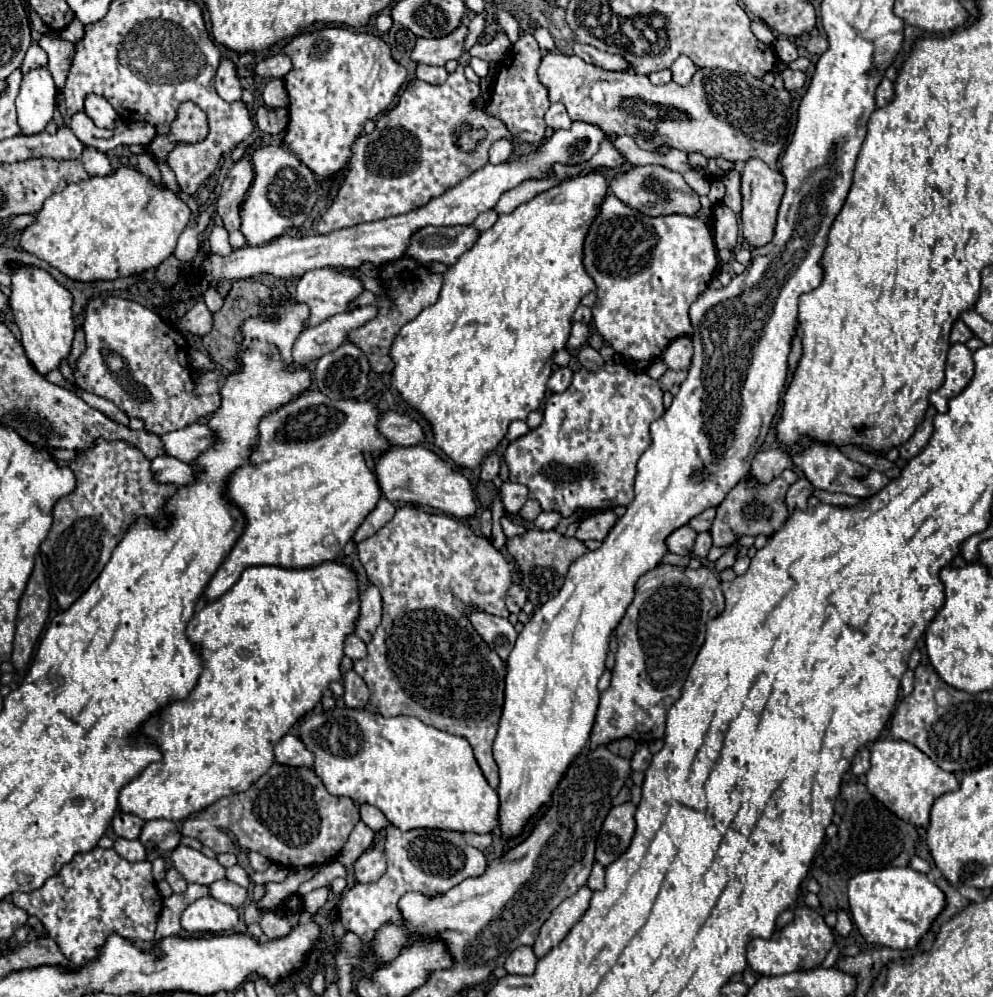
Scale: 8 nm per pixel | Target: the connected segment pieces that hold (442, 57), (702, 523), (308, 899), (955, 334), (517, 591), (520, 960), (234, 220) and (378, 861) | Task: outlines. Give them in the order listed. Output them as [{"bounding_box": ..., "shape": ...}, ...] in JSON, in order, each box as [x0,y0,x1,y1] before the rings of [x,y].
[{"bounding_box":[412,24,468,66],"shape":[[[460,24],[448,36],[418,38],[416,48],[412,50],[412,60],[432,66],[444,66],[448,60],[458,60],[460,54],[464,52],[466,34],[468,34],[468,26]]]},{"bounding_box":[688,508,716,532],"shape":[[[708,508],[708,510],[704,510],[702,514],[694,516],[694,518],[688,522],[688,526],[694,528],[696,532],[706,532],[706,530],[710,530],[714,516],[716,516],[716,510],[714,510],[714,508]]]},{"bounding_box":[304,886,330,914],"shape":[[[324,886],[324,888],[318,888],[318,890],[312,890],[310,894],[304,896],[304,910],[310,912],[310,914],[316,914],[328,900],[328,894],[330,894],[330,888]]]},{"bounding_box":[950,320,972,344],"shape":[[[956,320],[954,326],[952,326],[952,334],[950,334],[950,342],[956,344],[956,342],[968,342],[972,338],[972,330],[962,322],[962,320]]]},{"bounding_box":[506,584,526,614],"shape":[[[512,584],[510,590],[508,590],[508,598],[506,598],[508,610],[514,612],[514,614],[518,614],[524,604],[526,604],[526,592],[524,592],[524,588],[518,586],[518,584]]]},{"bounding_box":[504,946,536,974],"shape":[[[530,946],[516,948],[504,962],[504,968],[508,974],[532,974],[536,968],[536,956]]]},{"bounding_box":[216,158,254,232],"shape":[[[242,158],[234,162],[232,170],[228,172],[226,180],[222,182],[220,196],[216,200],[216,212],[224,222],[224,228],[228,232],[234,232],[240,228],[240,216],[238,216],[238,206],[246,196],[246,190],[250,188],[254,178],[254,170],[250,160]]]},{"bounding_box":[354,848,386,884],"shape":[[[376,848],[366,850],[366,852],[356,860],[354,872],[356,872],[358,882],[362,882],[362,884],[376,882],[376,880],[386,872],[386,856],[384,856],[384,852],[380,852],[380,850],[376,850]]]}]

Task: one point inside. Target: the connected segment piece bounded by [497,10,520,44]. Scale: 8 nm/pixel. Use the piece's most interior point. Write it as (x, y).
(509, 24)

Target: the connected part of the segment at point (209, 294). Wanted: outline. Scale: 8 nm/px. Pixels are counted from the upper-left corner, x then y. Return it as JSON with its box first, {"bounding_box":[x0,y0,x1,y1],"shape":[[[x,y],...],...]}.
{"bounding_box":[204,286,222,312],"shape":[[[210,286],[210,288],[204,292],[204,300],[206,300],[206,304],[208,304],[208,308],[210,308],[212,312],[220,310],[220,306],[222,306],[222,296],[220,296],[220,292],[218,292],[214,286]]]}

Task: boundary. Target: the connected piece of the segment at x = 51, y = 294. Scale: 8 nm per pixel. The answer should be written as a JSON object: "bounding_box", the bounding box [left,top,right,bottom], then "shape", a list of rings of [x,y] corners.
{"bounding_box":[10,262,74,374],"shape":[[[10,262],[12,284],[10,284],[10,310],[14,322],[22,332],[22,346],[32,362],[32,366],[46,374],[60,366],[60,360],[70,354],[74,340],[74,318],[72,318],[72,294],[58,284],[46,270],[36,266],[26,266],[20,262]]]}

